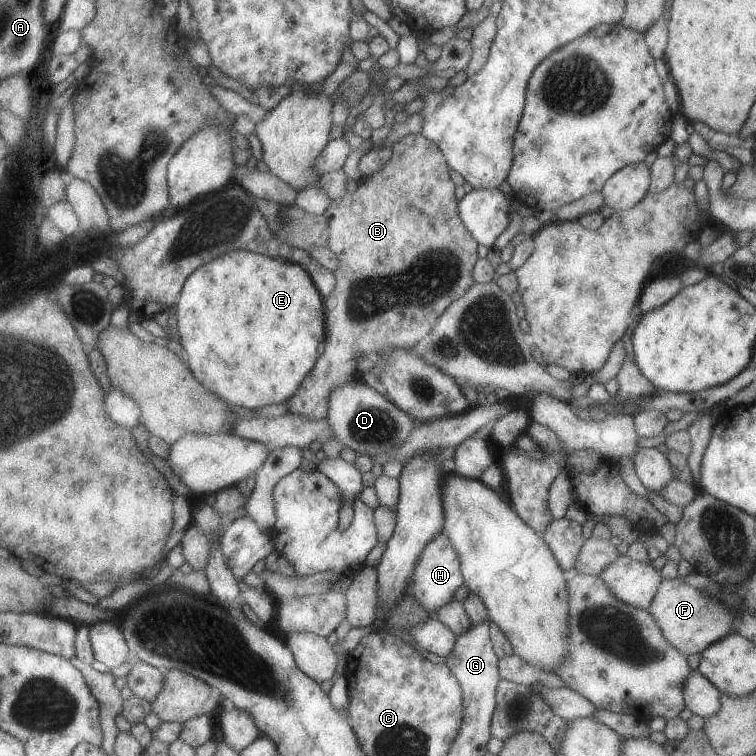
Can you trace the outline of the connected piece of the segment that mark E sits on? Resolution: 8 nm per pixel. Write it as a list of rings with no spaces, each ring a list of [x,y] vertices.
[[[237,250],[199,268],[184,285],[178,301],[178,332],[194,376],[230,405],[253,412],[287,403],[319,361],[319,342],[326,341],[326,309],[311,274],[300,265],[252,251]]]

